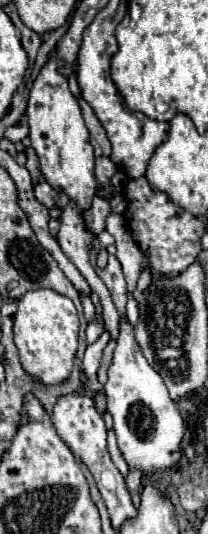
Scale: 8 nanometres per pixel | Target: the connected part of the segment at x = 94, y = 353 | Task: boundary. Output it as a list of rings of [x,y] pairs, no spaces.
[[[104,331],[100,335],[100,339],[86,349],[86,355],[84,355],[84,361],[82,361],[82,371],[84,371],[86,381],[88,381],[86,385],[92,393],[104,393],[104,387],[100,385],[96,373],[98,373],[98,367],[100,367],[100,361],[102,361],[102,351],[108,345],[108,341],[110,341],[110,335],[108,335],[108,331]]]

